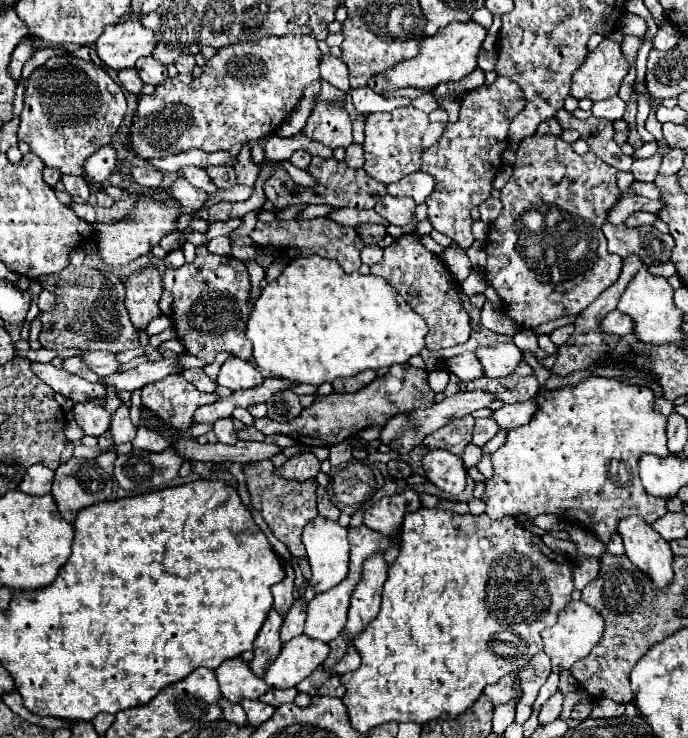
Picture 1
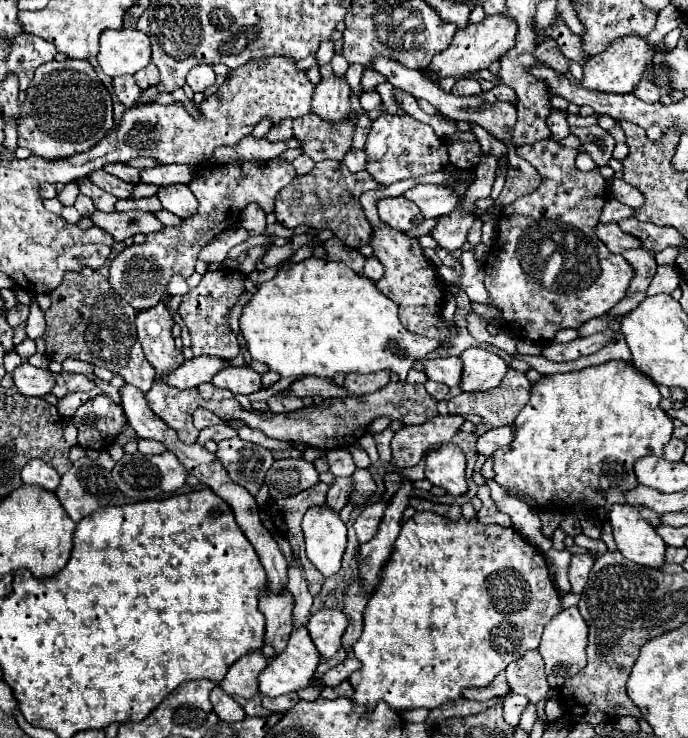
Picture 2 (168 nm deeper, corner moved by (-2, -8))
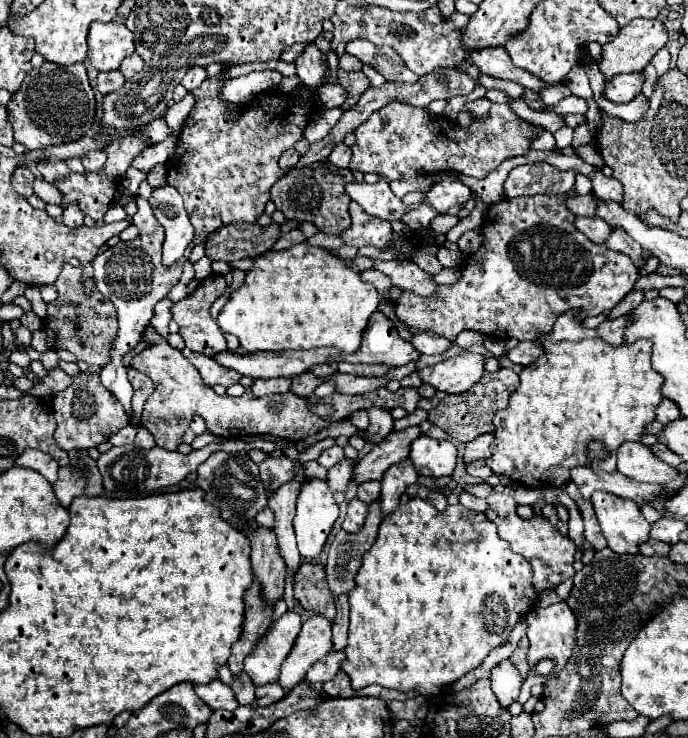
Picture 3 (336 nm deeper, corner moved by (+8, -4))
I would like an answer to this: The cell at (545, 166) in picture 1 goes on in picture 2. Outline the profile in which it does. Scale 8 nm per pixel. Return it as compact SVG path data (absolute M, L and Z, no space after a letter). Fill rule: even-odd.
M542 140L536 144L520 146L516 148L516 154L528 160L542 174L542 184L530 196L524 196L502 208L502 212L510 214L500 216L498 236L484 264L484 286L490 296L488 304L500 310L503 324L508 329L519 338L544 344L554 340L556 332L562 328L580 328L588 320L608 314L626 296L634 272L620 254L612 254L594 234L598 216L606 202L604 198L608 198L606 180L598 168L592 172L580 172L574 166L576 150L564 148L556 140ZM560 244L570 244L570 250Z

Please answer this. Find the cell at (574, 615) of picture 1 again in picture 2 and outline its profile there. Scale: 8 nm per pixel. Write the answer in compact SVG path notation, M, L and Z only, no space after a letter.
M574 606L566 608L546 624L538 650L546 664L546 676L550 688L560 688L566 678L576 676L586 666L586 646L588 646L588 626L580 616L578 608Z

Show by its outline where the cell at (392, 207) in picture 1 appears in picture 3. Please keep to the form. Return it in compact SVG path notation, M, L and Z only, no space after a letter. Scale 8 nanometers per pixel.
M352 182L352 184L346 184L346 194L354 202L358 202L364 208L364 212L388 222L402 220L404 214L418 208L418 204L406 206L396 194L392 194L388 182L376 182L376 184Z

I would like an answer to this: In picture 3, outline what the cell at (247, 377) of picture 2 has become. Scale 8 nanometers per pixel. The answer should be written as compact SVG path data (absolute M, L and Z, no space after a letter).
M187 347L182 350L182 354L198 368L204 384L208 384L208 386L216 386L216 384L232 386L242 378L242 376L238 376L238 372L230 372L228 368L218 368L218 364L214 364L214 360L210 360L204 354L190 352Z

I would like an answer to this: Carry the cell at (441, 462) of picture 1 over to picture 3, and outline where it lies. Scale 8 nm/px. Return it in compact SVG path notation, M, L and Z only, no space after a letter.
M422 434L412 444L410 460L420 476L448 478L456 466L456 446L450 440L434 440Z

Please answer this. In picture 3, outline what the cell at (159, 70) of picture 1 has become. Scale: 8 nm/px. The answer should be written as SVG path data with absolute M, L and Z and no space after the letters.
M134 54L134 56L128 56L128 58L124 60L124 64L120 66L120 72L124 74L126 80L130 80L134 74L138 74L138 72L142 70L142 66L144 66L142 58L140 58L138 54Z

